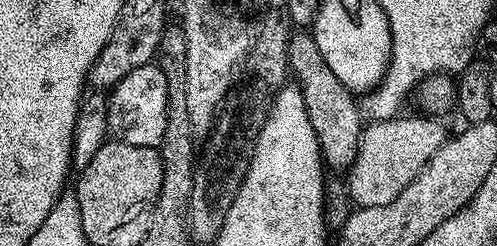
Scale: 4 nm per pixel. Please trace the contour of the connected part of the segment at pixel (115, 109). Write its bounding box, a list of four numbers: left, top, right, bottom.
[108,64,168,147]

